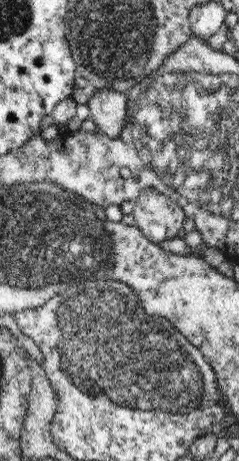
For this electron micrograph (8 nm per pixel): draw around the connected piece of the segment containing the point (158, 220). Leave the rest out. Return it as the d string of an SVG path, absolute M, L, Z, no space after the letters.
M151 187L143 188L135 198L133 216L142 235L154 244L177 238L183 231L182 207Z

